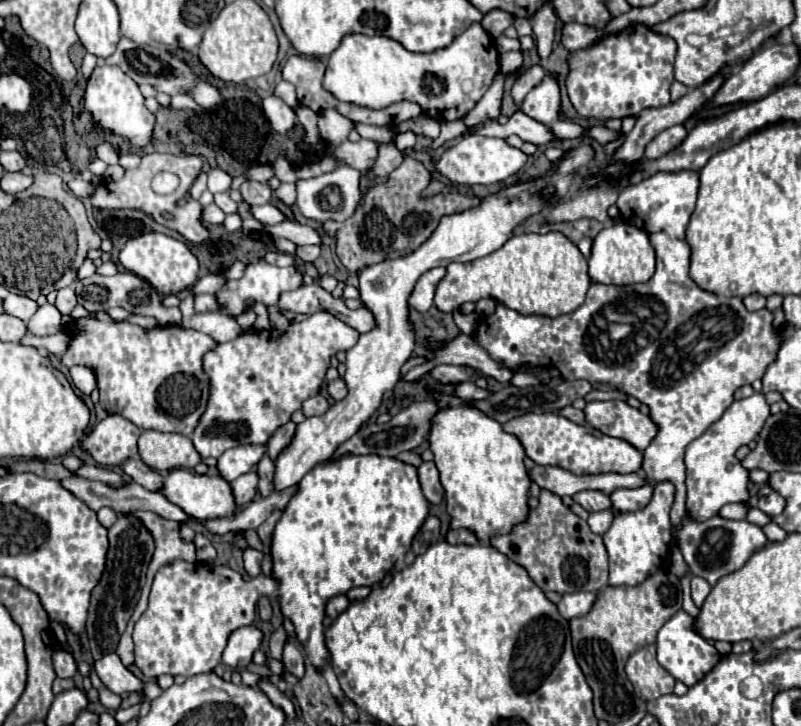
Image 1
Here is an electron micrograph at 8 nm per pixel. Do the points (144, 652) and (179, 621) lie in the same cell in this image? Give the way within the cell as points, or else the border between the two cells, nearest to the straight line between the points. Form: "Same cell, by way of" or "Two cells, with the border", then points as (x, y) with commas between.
Same cell, by way of (161, 645), (167, 633)

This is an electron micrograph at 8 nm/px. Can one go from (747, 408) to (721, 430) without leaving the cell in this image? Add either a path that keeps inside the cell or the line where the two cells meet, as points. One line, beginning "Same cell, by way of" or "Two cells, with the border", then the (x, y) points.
Same cell, by way of (754, 416), (751, 424)

